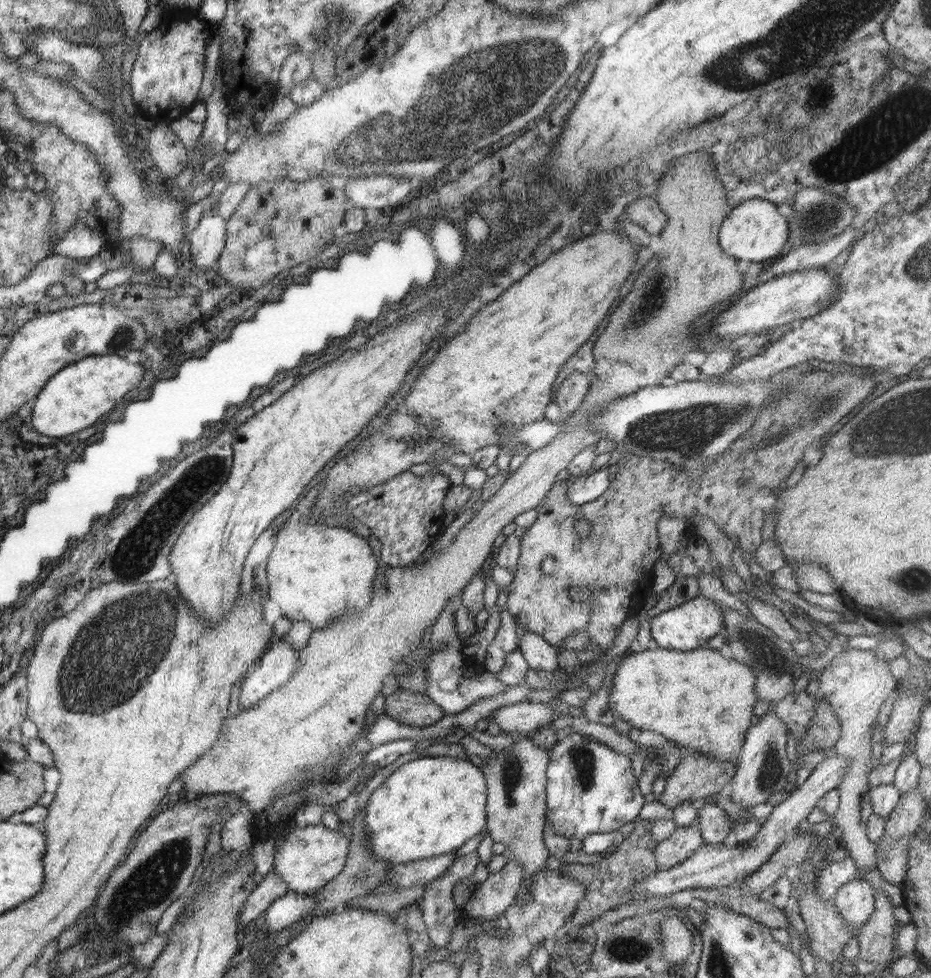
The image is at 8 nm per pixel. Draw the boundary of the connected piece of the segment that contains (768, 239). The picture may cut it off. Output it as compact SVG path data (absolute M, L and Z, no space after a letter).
M746 200L732 209L719 228L719 245L722 250L748 262L764 262L781 254L782 247L789 238L789 222L773 203L766 200Z

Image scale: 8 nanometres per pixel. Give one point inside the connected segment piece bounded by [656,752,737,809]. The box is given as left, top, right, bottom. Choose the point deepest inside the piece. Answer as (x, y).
(696, 778)

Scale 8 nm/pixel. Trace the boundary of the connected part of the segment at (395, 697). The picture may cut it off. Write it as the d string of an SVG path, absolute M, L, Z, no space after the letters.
M398 689L384 699L384 713L400 724L424 727L438 722L446 713L431 698L419 692Z

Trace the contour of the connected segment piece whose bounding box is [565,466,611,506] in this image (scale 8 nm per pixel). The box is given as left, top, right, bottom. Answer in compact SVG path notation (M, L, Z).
M603 466L592 473L571 480L565 493L572 504L582 506L596 500L610 486L610 483L608 468Z

